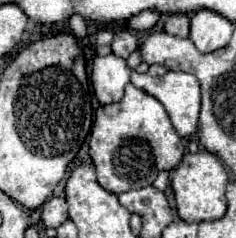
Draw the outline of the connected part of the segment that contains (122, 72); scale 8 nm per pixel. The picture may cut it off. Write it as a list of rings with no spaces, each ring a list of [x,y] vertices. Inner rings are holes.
[[[112,53],[106,57],[96,57],[92,63],[90,81],[100,105],[116,103],[124,97],[124,87],[130,81],[130,67],[124,59]]]

